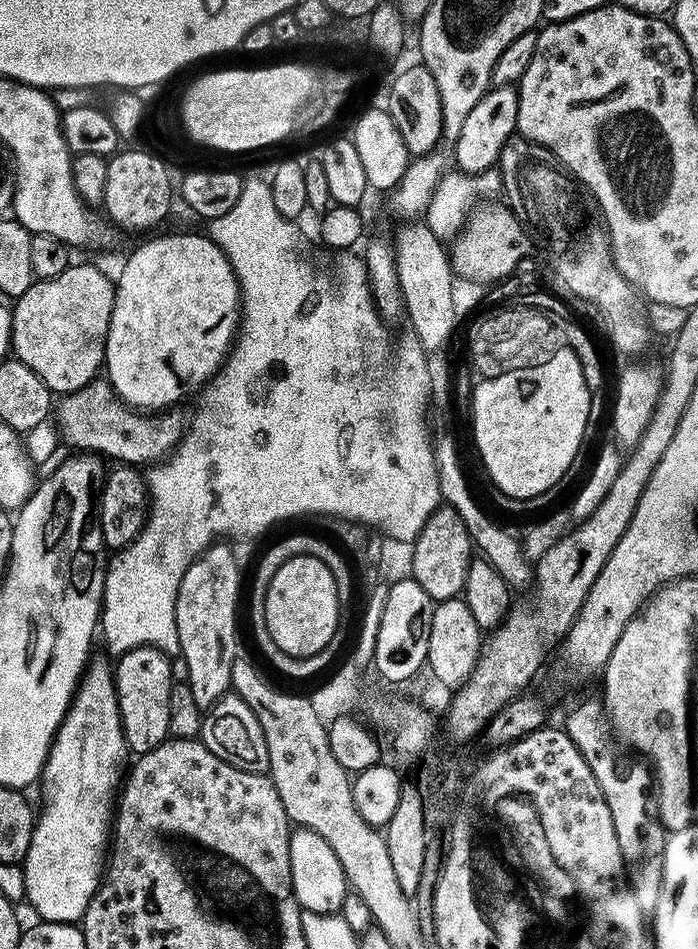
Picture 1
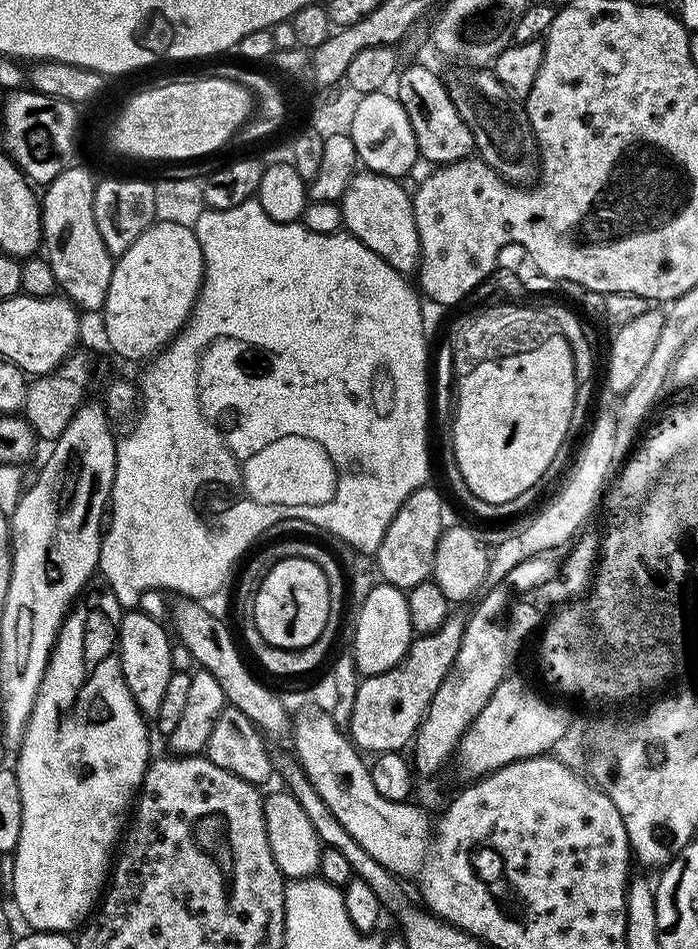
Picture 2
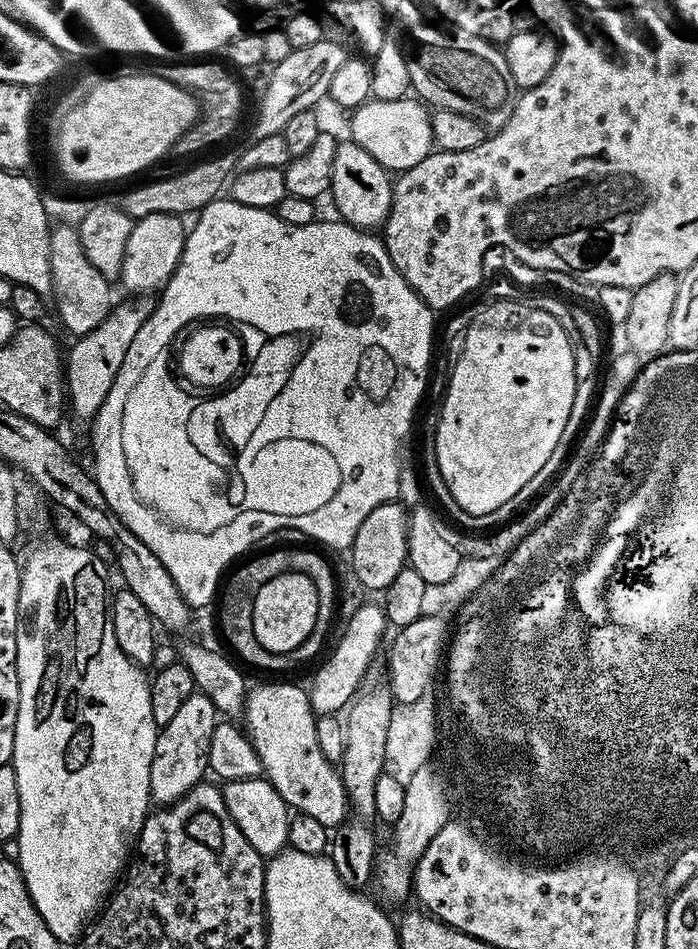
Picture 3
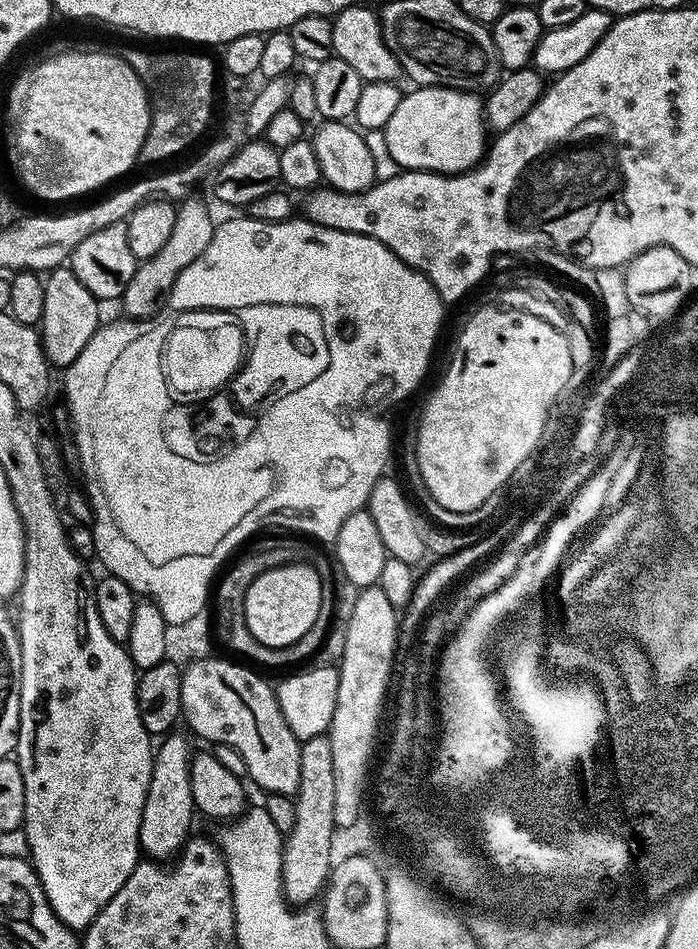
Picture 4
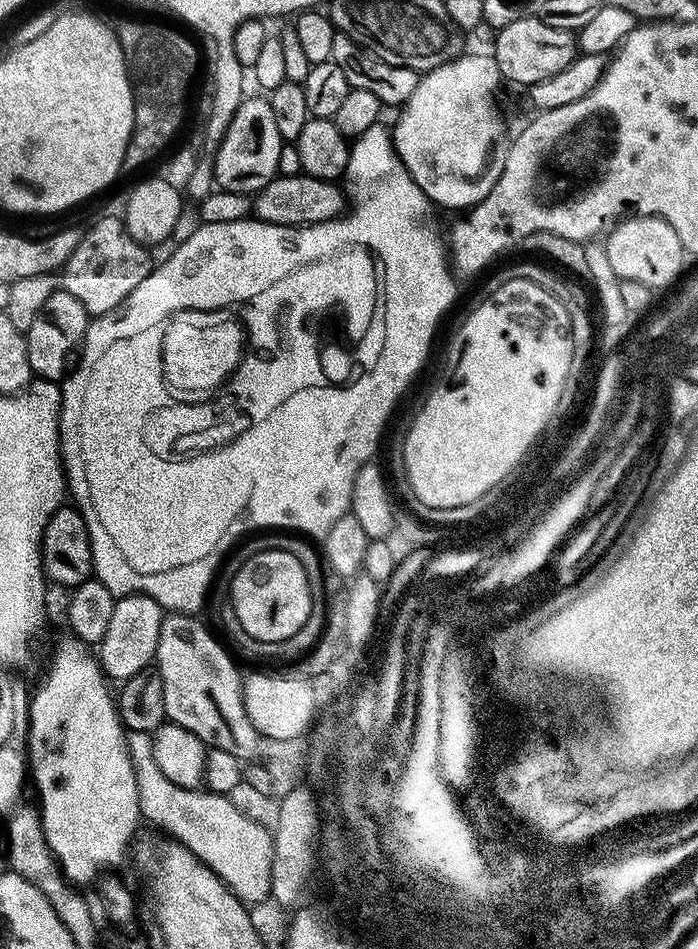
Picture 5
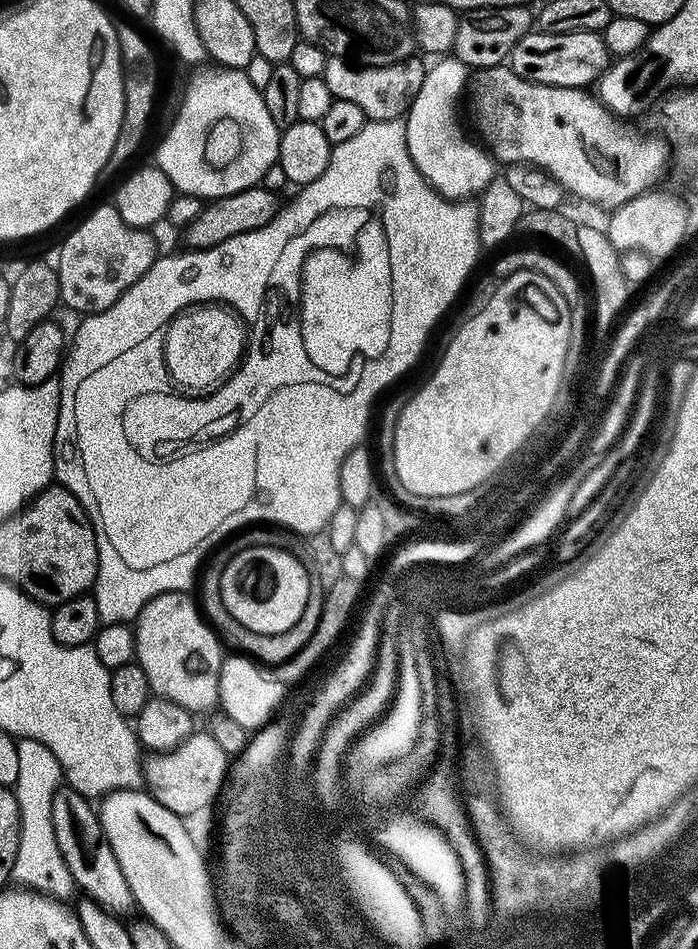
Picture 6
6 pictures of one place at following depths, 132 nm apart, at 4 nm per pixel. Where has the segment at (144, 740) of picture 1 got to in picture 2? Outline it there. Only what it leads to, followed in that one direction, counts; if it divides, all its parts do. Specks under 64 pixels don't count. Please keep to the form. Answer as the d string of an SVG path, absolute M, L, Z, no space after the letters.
M138 608L125 611L124 617L119 617L118 620L116 646L120 654L120 676L126 682L141 714L146 718L155 718L173 674L173 641L171 635L169 634L169 638L165 628L154 617L140 611Z

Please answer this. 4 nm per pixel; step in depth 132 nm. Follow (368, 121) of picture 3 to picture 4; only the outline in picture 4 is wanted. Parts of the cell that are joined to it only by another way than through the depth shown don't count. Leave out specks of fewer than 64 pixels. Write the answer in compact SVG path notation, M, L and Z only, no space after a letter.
M420 86L409 94L401 95L398 110L390 117L388 125L382 129L384 144L392 155L392 160L404 170L418 172L443 172L459 174L475 168L486 155L486 140L484 144L484 105L481 97L474 92L462 92L458 88L437 88L435 86Z

